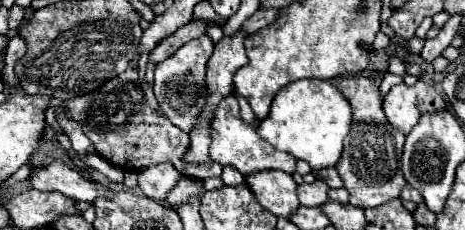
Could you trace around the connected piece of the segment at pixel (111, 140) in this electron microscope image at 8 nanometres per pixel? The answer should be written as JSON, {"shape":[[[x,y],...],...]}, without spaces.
{"shape":[[[133,67],[83,97],[75,97],[71,101],[54,97],[50,99],[51,107],[62,104],[68,108],[67,116],[81,123],[83,133],[93,141],[95,151],[121,169],[139,171],[143,167],[169,161],[181,175],[189,175],[193,179],[203,181],[207,177],[221,177],[223,167],[215,161],[209,161],[205,165],[191,165],[183,161],[183,151],[189,145],[189,135],[169,123],[169,119],[157,105],[153,87],[147,81],[139,81],[139,73]]]}

